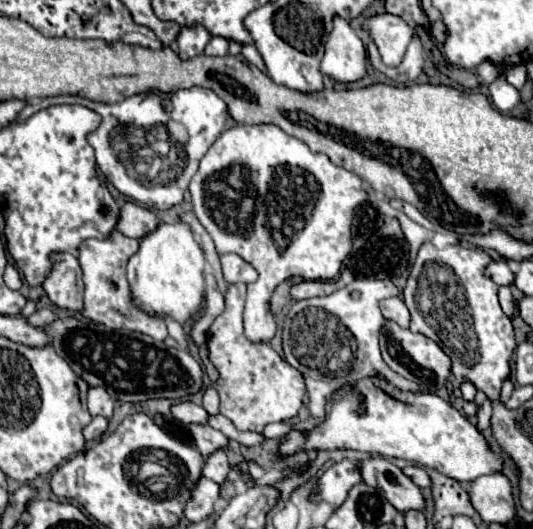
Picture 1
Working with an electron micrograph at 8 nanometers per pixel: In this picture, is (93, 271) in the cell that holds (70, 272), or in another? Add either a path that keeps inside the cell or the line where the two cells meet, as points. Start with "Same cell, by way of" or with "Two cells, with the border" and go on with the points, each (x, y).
Two cells, with the border (76, 253), (78, 260), (80, 261), (80, 266), (83, 270), (83, 281), (85, 284), (85, 292), (83, 297), (84, 309), (81, 311), (80, 315)

